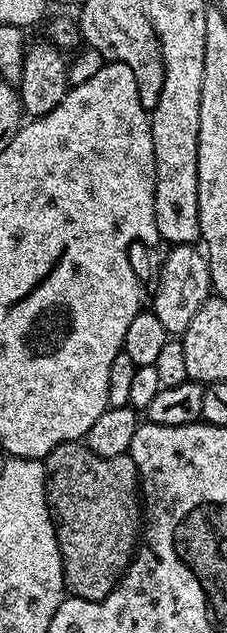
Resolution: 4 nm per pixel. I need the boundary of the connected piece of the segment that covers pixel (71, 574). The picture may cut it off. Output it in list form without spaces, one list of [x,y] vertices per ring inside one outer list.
[[[82,440],[66,441],[57,447],[45,459],[45,468],[47,470],[47,506],[51,512],[51,522],[55,524],[55,538],[59,544],[59,554],[63,564],[63,587],[70,596],[80,597],[86,601],[104,601],[105,598],[115,590],[119,580],[127,571],[127,566],[131,564],[136,552],[137,542],[141,537],[141,482],[139,472],[133,463],[133,459],[127,453],[106,457],[97,455]]]

